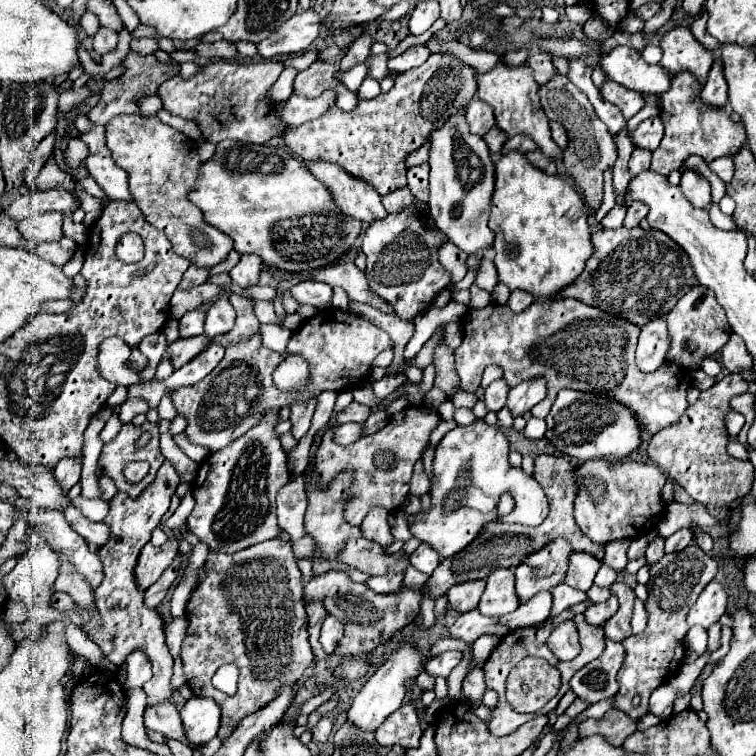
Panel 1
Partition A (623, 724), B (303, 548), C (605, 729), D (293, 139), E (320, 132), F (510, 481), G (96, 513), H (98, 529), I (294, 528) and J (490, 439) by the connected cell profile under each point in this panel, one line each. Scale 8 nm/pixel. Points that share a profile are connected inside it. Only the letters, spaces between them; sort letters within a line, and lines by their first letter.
A C
B
D E
F J
G
H
I

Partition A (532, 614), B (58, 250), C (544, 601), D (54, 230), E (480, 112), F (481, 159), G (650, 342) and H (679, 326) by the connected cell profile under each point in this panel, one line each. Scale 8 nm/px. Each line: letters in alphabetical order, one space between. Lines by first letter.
A C
B
D
E
F
G
H

